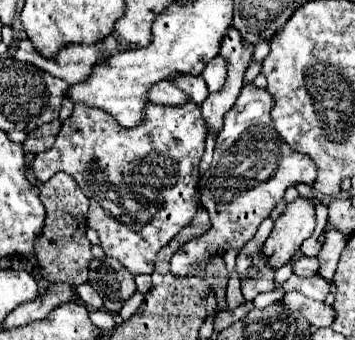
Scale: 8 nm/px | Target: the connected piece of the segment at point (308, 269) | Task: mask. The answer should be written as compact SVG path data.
M301 257L294 265L294 273L300 276L313 276L318 272L319 261L317 257Z

